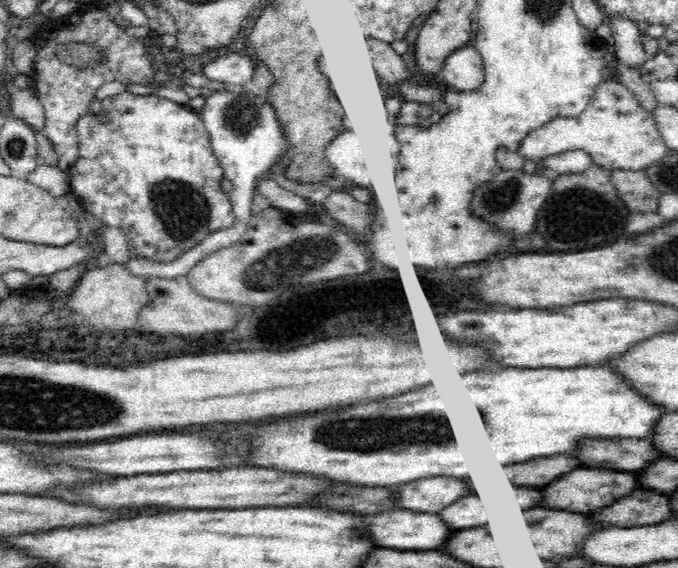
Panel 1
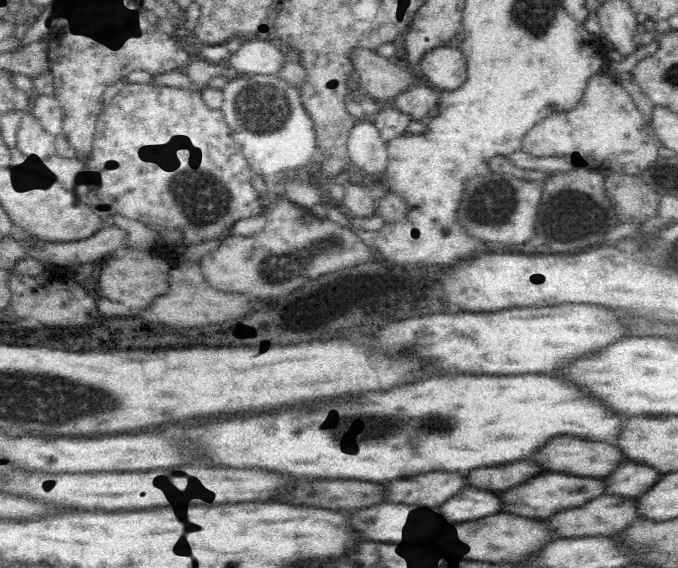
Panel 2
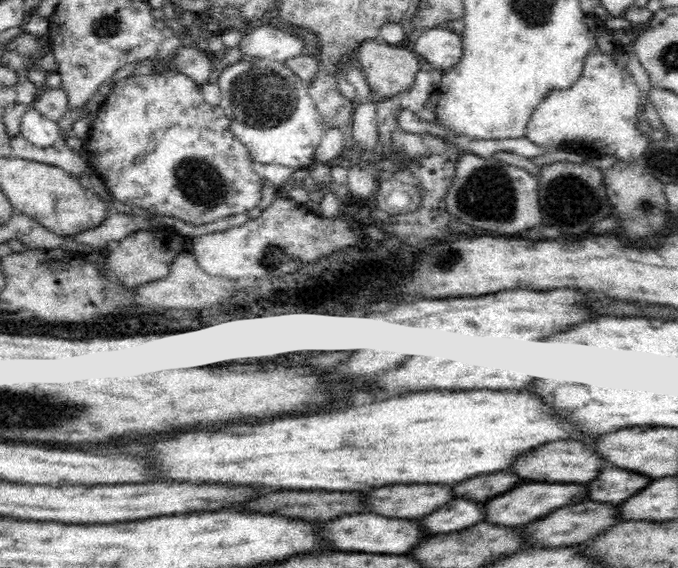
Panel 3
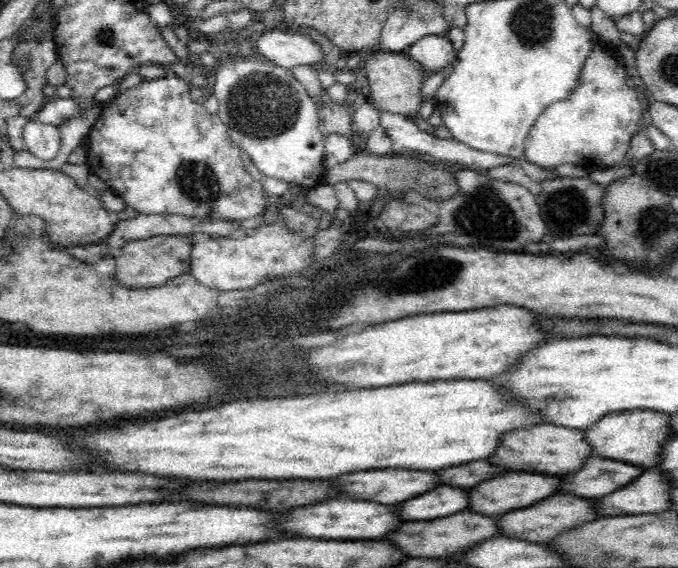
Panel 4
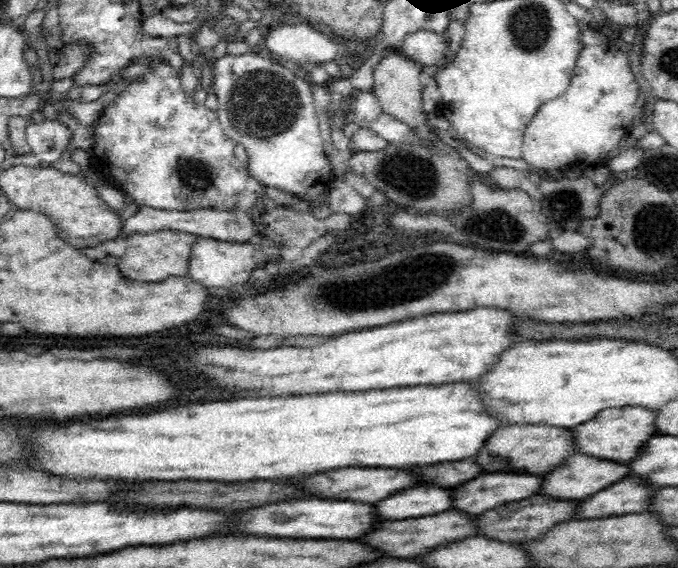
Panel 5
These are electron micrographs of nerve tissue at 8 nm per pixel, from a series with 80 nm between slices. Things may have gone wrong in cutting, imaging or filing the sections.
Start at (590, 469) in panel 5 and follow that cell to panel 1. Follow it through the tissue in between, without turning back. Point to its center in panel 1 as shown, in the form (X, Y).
(665, 476)

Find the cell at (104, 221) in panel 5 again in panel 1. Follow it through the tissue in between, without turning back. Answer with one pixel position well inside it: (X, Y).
(23, 212)

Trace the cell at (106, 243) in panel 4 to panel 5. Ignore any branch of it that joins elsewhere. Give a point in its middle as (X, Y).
(222, 226)

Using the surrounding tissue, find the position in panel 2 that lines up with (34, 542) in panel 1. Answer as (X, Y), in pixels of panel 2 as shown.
(42, 539)

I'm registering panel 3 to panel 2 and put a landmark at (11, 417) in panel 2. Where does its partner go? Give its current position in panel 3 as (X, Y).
(11, 429)

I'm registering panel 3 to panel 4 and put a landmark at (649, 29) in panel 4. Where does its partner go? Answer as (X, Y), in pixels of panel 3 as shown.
(649, 12)

